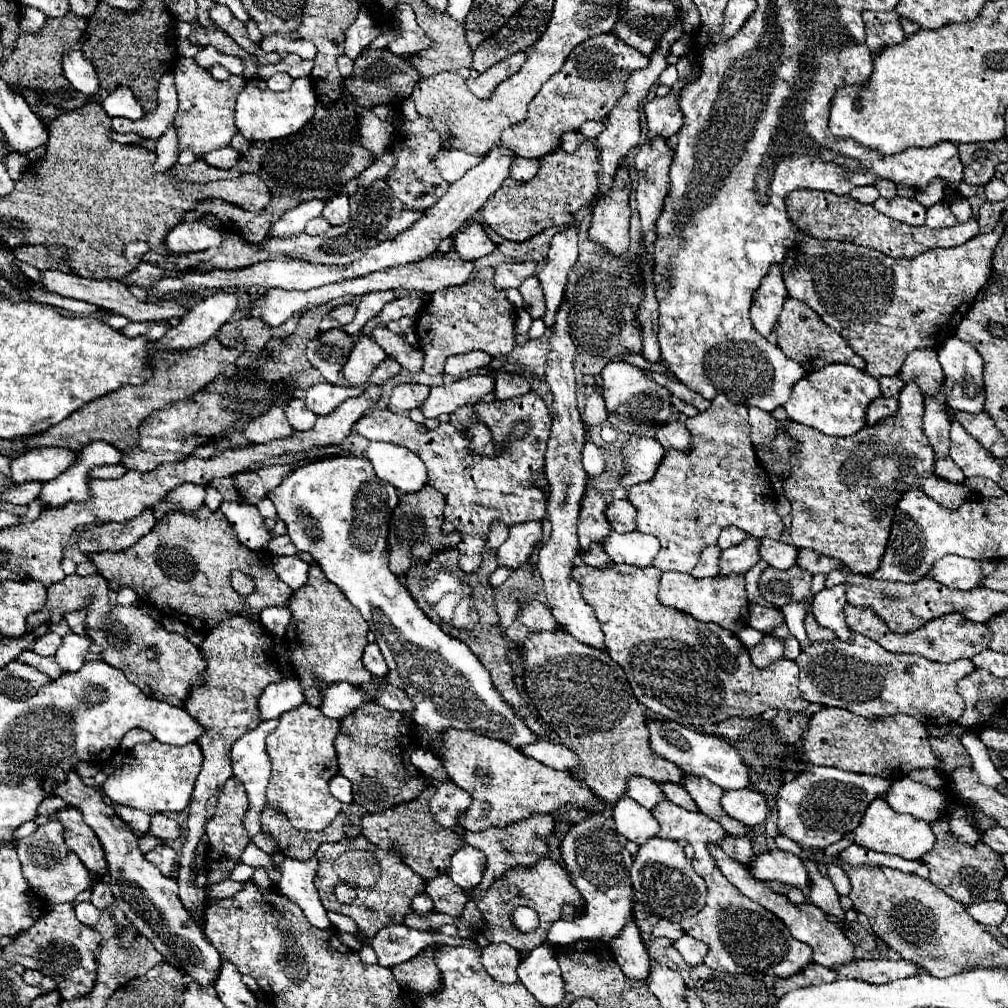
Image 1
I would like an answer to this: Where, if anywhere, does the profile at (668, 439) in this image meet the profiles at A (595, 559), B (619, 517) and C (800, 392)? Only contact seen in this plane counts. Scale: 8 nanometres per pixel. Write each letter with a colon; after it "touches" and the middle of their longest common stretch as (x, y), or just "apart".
A: apart
B: apart
C: apart

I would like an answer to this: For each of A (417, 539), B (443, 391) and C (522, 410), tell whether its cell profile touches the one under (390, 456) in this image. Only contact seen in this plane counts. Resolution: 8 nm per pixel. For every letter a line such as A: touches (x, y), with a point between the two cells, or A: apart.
A: touches (415, 491)
B: apart
C: touches (408, 449)

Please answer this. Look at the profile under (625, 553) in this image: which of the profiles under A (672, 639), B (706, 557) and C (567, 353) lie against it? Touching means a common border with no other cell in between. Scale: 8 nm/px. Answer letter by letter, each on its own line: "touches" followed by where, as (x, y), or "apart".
A: touches (632, 565)
B: apart
C: touches (607, 537)

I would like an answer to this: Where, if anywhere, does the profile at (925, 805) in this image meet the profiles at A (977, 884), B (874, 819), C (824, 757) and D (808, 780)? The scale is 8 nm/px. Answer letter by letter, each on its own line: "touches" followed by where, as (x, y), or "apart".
A: touches (940, 815)
B: touches (904, 812)
C: touches (901, 777)
D: touches (889, 789)

